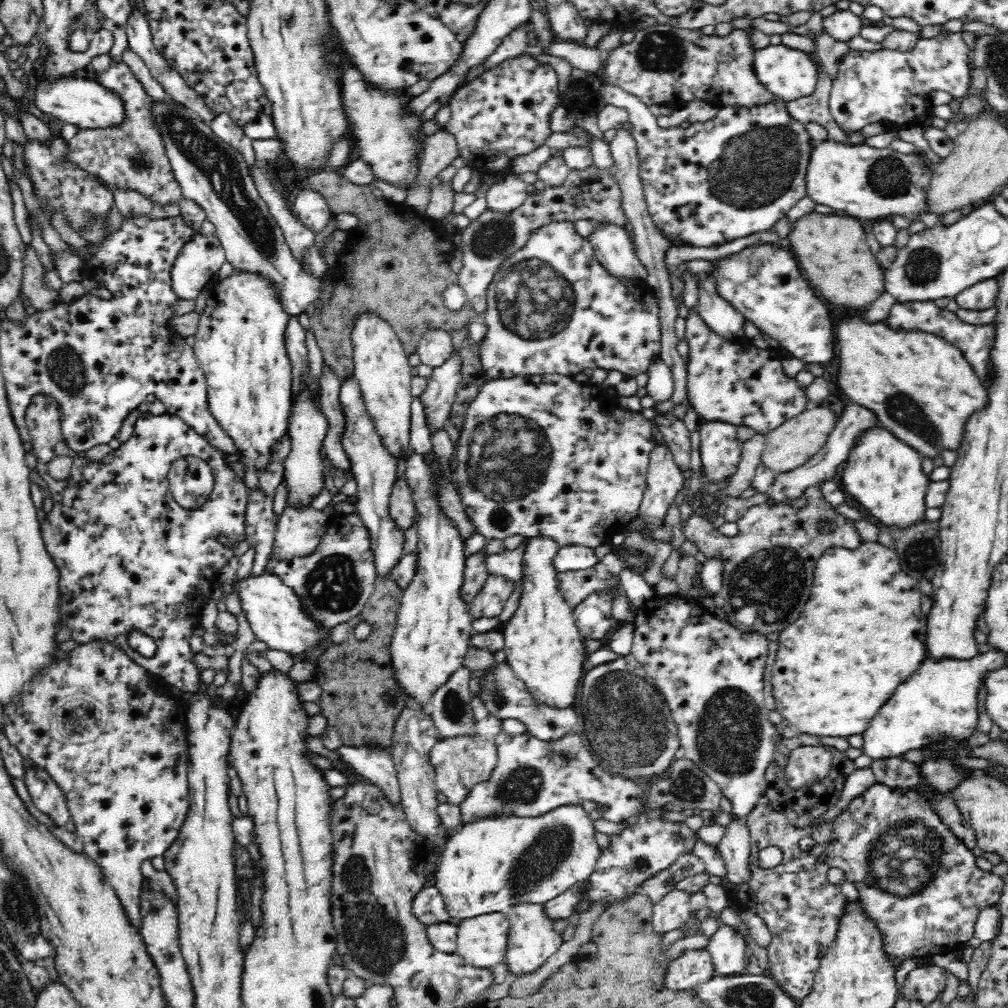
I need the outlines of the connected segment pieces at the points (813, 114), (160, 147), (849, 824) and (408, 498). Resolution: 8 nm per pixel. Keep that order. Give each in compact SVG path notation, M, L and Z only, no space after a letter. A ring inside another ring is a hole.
M806 52L812 59L817 72L817 84L814 92L808 96L802 96L796 100L784 101L788 115L795 121L805 125L808 122L821 124L828 131L828 138L836 142L846 143L848 134L844 133L834 117L828 111L829 96L831 93L832 77L828 74L825 66L822 64L819 54L816 52Z
M111 62L100 76L93 71L88 78L96 81L105 89L116 93L124 105L124 118L120 124L112 124L106 128L82 128L66 143L66 161L76 169L84 170L102 182L113 185L118 189L138 191L153 203L160 205L179 204L181 217L185 219L197 236L198 230L206 220L202 208L193 201L184 198L181 186L174 176L162 135L158 130L153 116L153 106L156 100L149 96L138 78L132 74L130 66L122 62Z
M876 782L860 796L852 798L834 819L816 822L805 828L790 825L780 812L772 809L765 798L758 800L754 807L747 816L750 829L750 878L742 884L734 885L728 891L728 897L740 908L756 913L767 924L771 934L767 948L768 975L797 1002L812 992L815 973L830 952L830 945L836 940L838 929L841 928L841 918L847 913L850 903L860 905L862 913L874 923L878 933L882 933L882 949L893 962L896 972L904 960L931 958L935 954L948 954L962 949L974 936L980 911L995 906L1002 894L1003 877L976 866L976 856L969 847L950 831L925 795L916 789L910 788L908 796L896 792L896 788ZM768 846L780 848L782 861L774 868L760 868L758 852ZM821 854L826 855L823 862L818 861ZM834 867L841 868L847 881L855 884L858 889L857 900L848 900L842 894L840 885L827 881L827 871Z
M397 480L389 498L389 513L398 531L408 530L414 524L415 502L405 480Z

